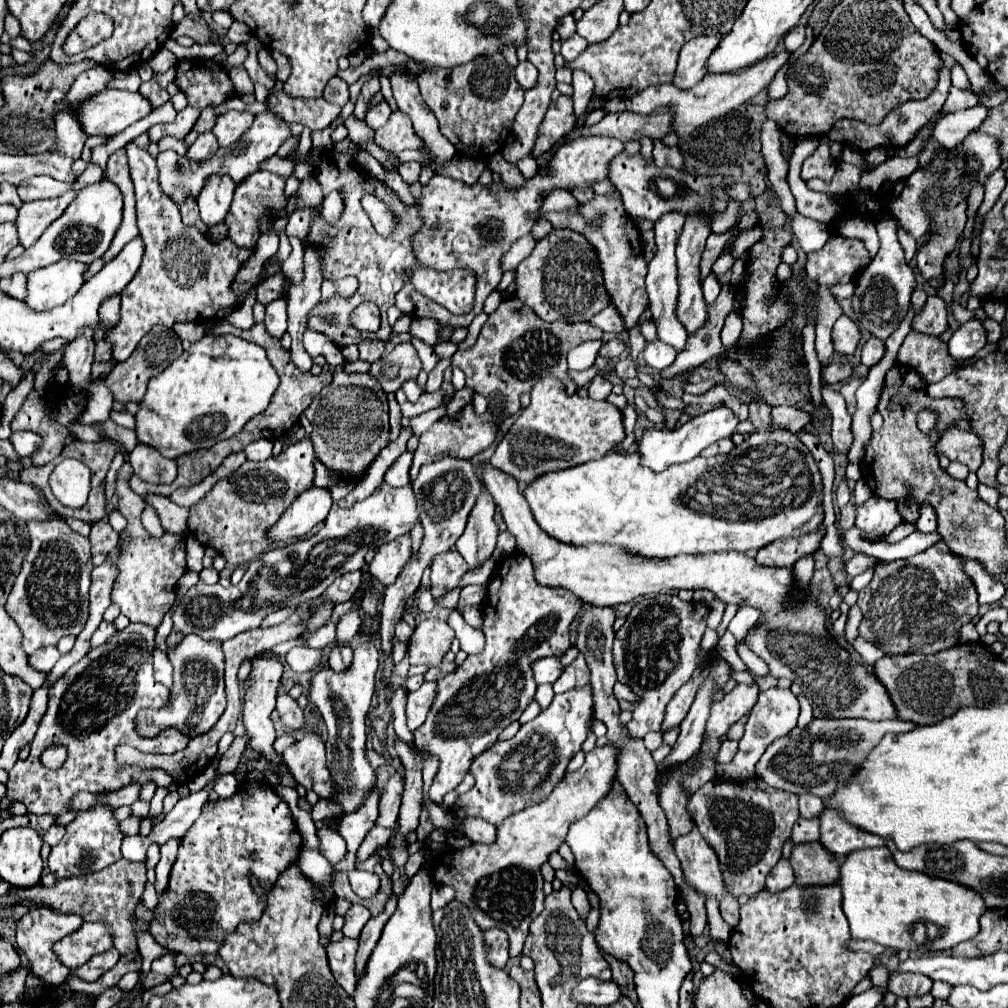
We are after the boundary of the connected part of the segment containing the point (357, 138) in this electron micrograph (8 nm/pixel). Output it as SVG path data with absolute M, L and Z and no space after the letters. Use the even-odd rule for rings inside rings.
M353 115L344 121L345 127L348 129L348 137L356 142L373 141L374 130L367 126L364 121L356 119Z

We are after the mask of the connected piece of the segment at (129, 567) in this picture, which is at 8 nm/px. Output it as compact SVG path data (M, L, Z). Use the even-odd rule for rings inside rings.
M122 465L116 481L116 493L120 495L118 511L126 517L128 527L120 533L120 557L118 557L118 579L112 591L112 603L120 607L120 611L132 621L157 628L162 622L164 613L174 603L174 587L176 581L186 571L184 559L184 537L164 533L162 537L150 537L141 523L141 513L145 507L142 497L130 491L128 479L132 475L130 465Z

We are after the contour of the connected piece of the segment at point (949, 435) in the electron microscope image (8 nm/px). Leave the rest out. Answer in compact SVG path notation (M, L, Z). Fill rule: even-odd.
M956 427L948 429L936 443L938 453L944 453L950 461L966 463L970 471L978 471L978 467L982 465L982 449L984 443L980 437L976 437L976 433Z

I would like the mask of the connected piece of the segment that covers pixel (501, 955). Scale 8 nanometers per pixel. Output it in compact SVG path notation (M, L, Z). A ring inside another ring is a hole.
M500 929L484 933L484 947L488 951L488 963L496 969L504 969L508 963L508 935Z

